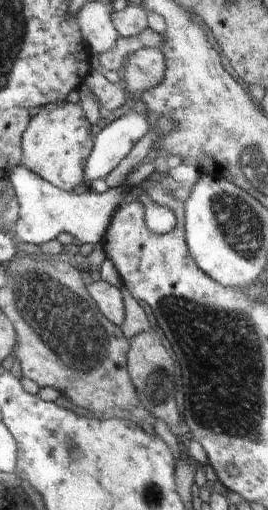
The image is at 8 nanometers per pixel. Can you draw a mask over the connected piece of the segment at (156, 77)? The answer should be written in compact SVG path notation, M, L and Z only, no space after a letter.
M139 48L125 59L120 74L127 83L126 91L131 95L159 85L164 79L165 69L165 57L160 49Z

